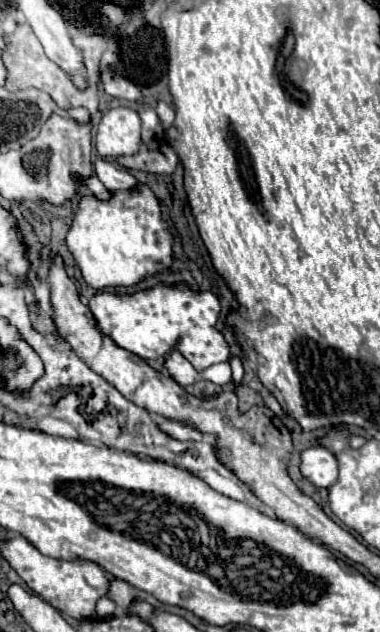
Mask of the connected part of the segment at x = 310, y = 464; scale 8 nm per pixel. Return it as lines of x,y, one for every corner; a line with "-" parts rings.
309,448
301,452
301,474
319,488
329,488
337,482
337,458
325,448

